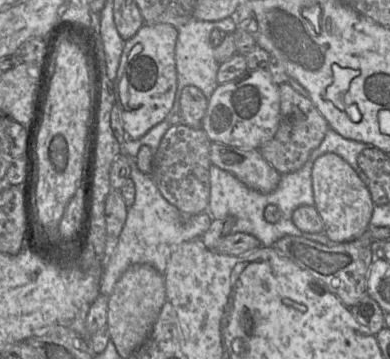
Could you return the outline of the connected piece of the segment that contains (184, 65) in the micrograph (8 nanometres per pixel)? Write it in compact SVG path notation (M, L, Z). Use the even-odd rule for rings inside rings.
M234 16L227 17L220 21L203 21L192 19L178 29L178 38L175 46L176 70L177 70L177 90L171 113L180 111L180 97L185 86L193 85L198 87L204 95L210 99L211 95L219 85L217 72L220 64L214 56L215 47L210 42L210 34L217 28L226 34L236 30L237 22Z

